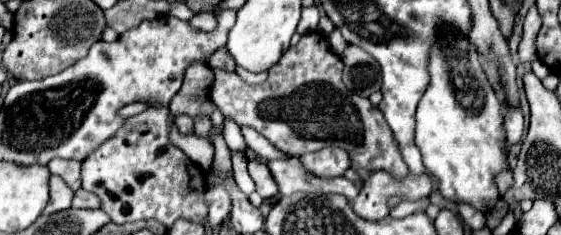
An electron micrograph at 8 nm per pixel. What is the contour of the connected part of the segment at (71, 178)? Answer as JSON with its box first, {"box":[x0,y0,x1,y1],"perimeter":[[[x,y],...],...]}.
{"box":[48,159,82,191],"perimeter":[[[52,159],[48,163],[48,169],[52,171],[52,175],[60,175],[74,191],[80,189],[82,161],[74,161],[74,159]]]}

